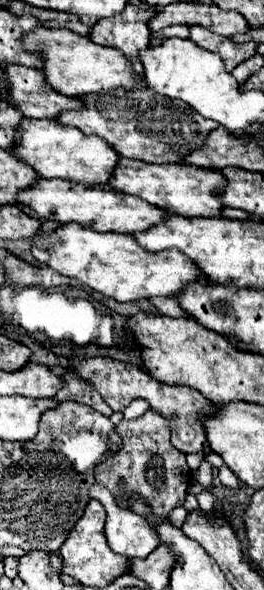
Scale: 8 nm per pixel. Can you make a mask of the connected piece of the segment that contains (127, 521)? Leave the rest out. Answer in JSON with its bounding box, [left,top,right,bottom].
[89,484,159,558]

